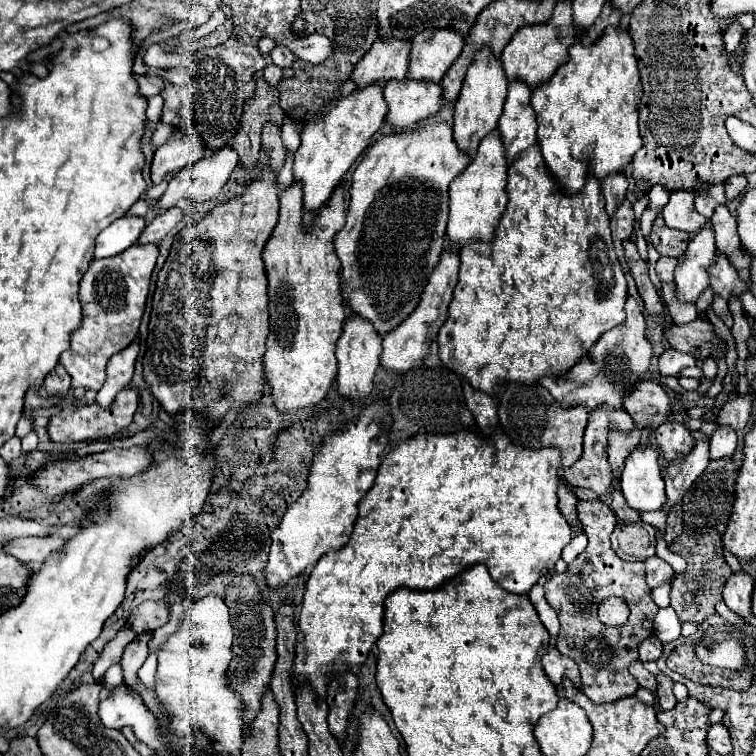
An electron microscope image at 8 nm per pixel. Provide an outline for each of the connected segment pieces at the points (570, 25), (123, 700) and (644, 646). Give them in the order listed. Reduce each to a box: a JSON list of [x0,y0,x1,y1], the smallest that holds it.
[[501,1,577,87],[99,683,163,749],[639,635,663,661]]

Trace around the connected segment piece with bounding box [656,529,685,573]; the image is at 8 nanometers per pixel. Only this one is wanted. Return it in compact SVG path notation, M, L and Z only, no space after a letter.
M657 529L656 532L656 555L662 558L663 560L667 561L673 569L675 569L675 573L681 573L683 569L685 569L685 561L679 557L679 555L675 555L675 553L666 549L666 541L664 537L659 536L661 535L661 531Z

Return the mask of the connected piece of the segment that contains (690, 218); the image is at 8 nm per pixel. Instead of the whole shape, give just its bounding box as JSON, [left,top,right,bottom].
[663,191,707,235]

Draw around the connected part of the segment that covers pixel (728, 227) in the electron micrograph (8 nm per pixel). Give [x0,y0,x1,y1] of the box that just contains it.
[713,207,751,285]

